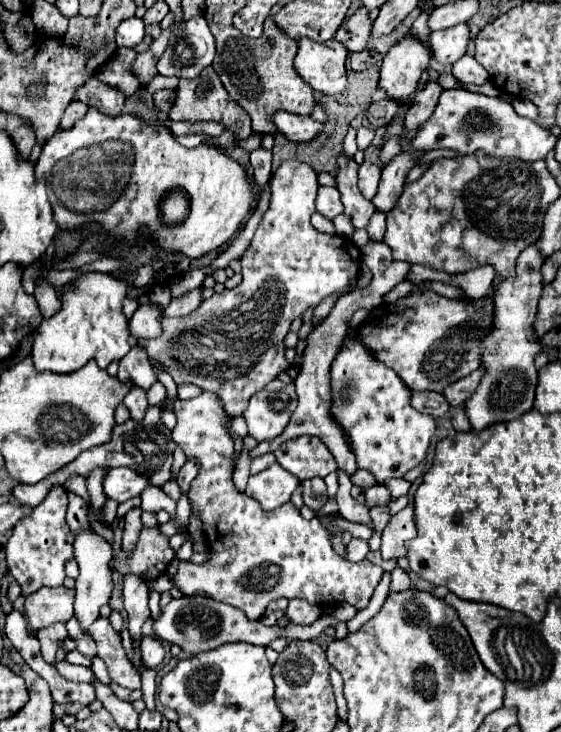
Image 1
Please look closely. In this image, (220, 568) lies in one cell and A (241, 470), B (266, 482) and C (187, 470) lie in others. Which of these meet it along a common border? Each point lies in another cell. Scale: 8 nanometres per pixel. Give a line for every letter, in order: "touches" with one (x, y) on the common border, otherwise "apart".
A: touches (233, 482)
B: touches (261, 506)
C: touches (197, 474)

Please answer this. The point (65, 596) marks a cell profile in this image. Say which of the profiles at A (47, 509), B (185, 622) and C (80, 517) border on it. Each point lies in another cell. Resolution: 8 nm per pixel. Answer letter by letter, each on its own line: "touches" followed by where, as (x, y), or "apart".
A: touches (42, 587)
B: apart
C: touches (74, 601)

